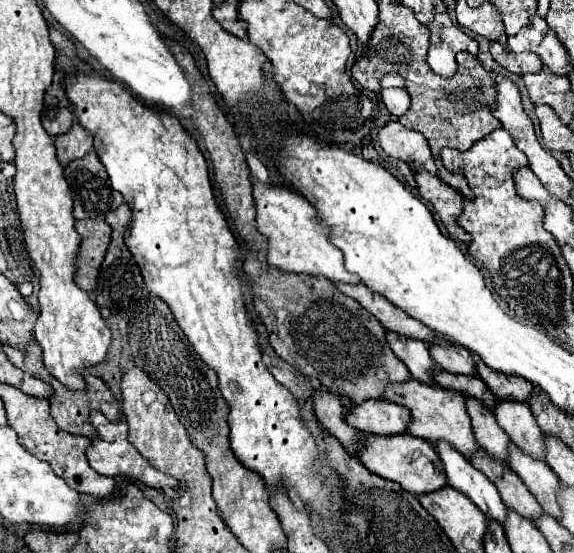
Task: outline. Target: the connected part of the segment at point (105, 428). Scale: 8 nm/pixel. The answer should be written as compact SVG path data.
M92 411L90 415L90 421L92 425L96 427L98 431L98 437L92 439L92 447L88 449L88 463L94 467L94 471L98 471L100 475L106 475L106 477L128 477L128 479L138 479L142 481L144 485L152 487L152 489L164 489L164 491L176 491L180 481L166 475L166 473L160 473L158 469L154 469L142 455L140 451L128 441L128 425L124 421L108 421L102 413L98 411Z

